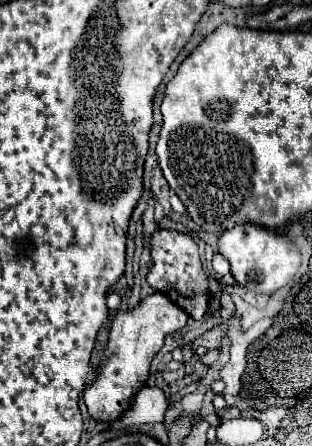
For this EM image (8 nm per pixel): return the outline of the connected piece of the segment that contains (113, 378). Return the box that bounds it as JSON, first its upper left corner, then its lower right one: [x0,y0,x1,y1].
[83,292,187,422]

